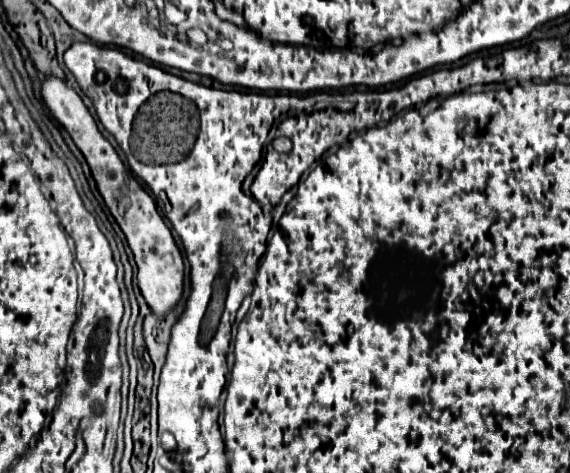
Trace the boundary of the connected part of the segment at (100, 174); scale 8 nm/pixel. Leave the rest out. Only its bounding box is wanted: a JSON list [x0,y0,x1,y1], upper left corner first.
[42,78,184,314]

